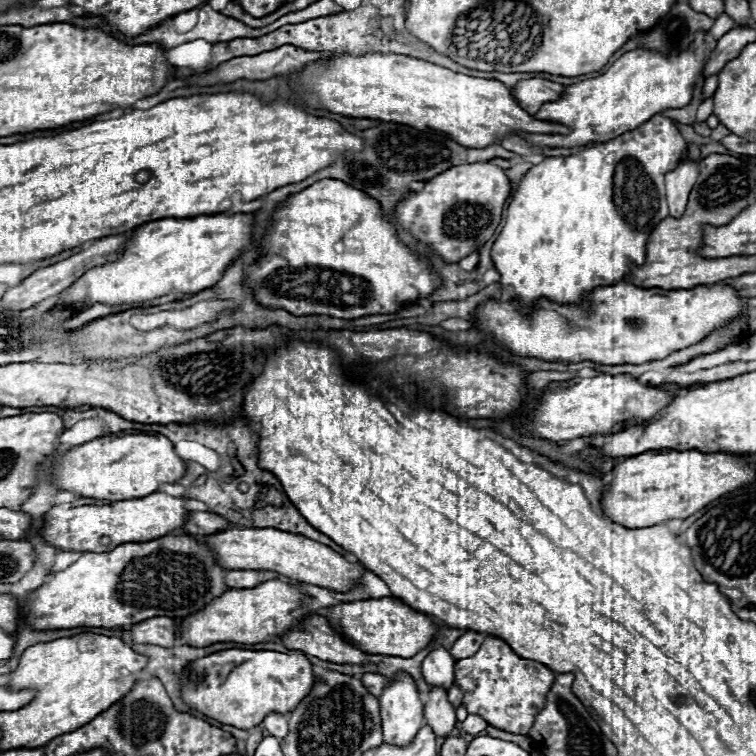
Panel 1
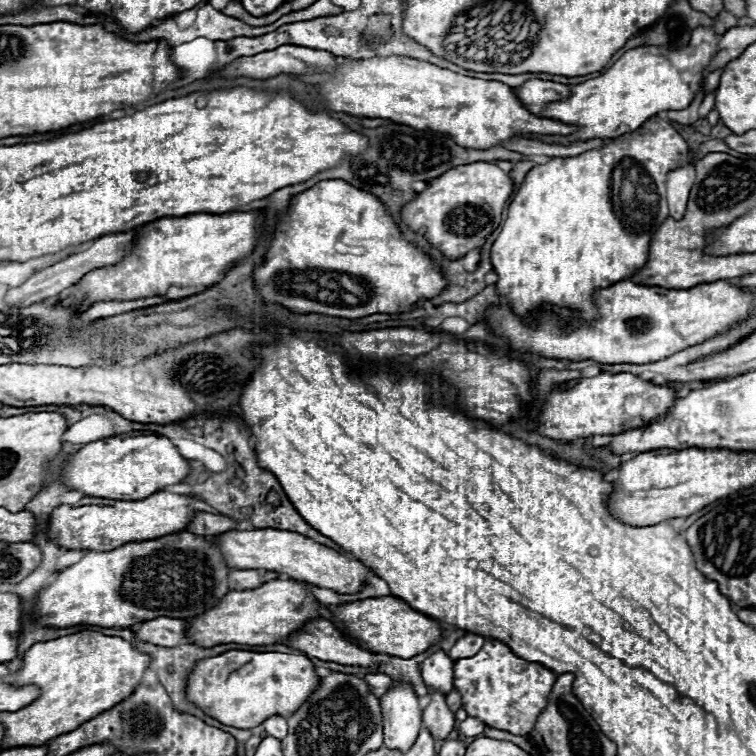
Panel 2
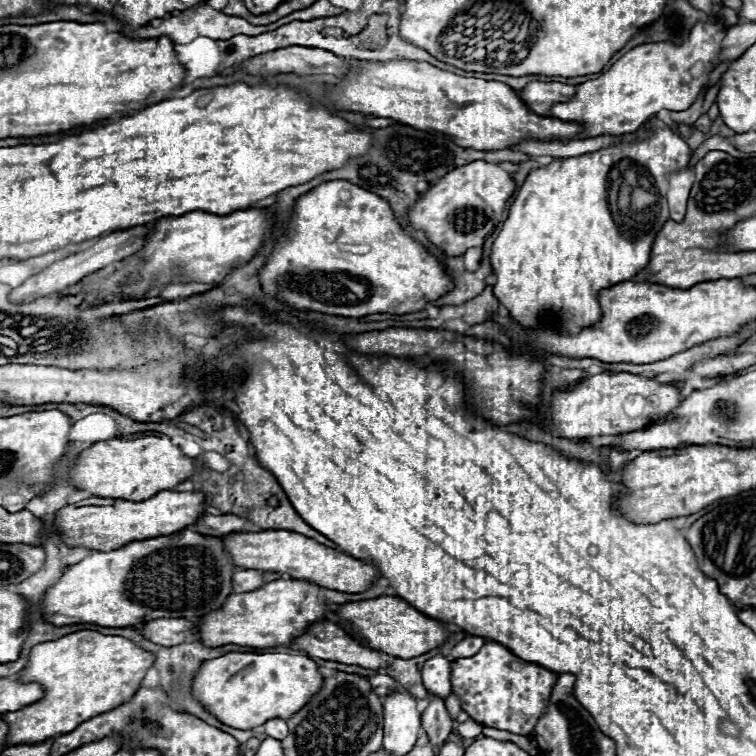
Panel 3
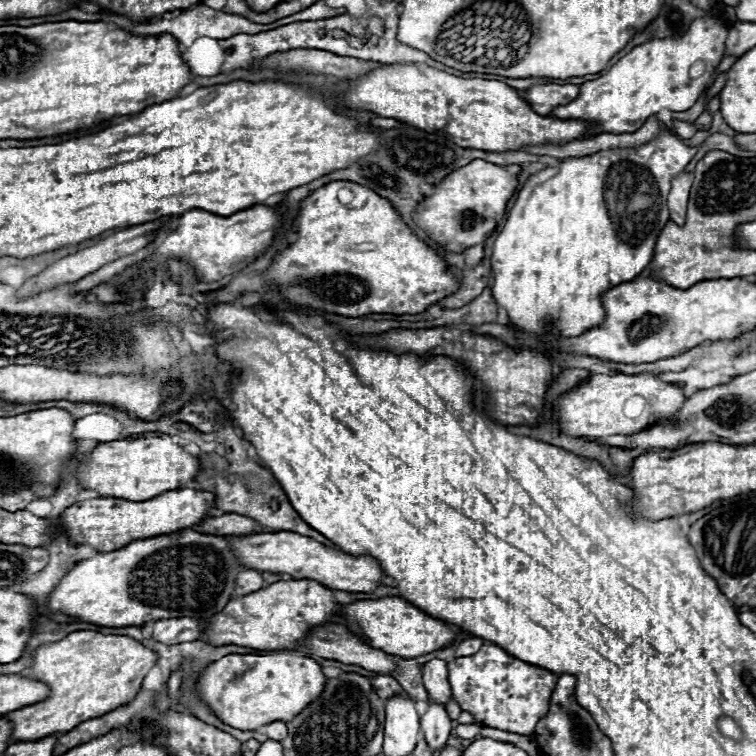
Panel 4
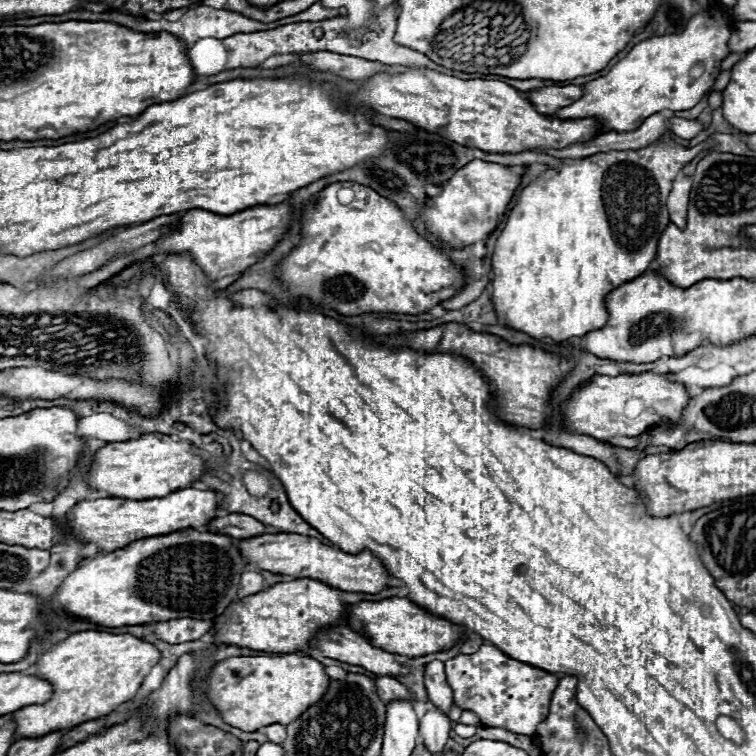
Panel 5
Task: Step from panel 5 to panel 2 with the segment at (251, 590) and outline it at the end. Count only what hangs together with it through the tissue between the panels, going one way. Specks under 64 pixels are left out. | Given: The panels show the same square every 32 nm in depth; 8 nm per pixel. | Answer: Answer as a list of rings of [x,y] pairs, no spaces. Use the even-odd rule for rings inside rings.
[[[232,570],[230,572],[230,588],[232,590],[252,590],[258,588],[260,582],[260,574],[258,570]]]

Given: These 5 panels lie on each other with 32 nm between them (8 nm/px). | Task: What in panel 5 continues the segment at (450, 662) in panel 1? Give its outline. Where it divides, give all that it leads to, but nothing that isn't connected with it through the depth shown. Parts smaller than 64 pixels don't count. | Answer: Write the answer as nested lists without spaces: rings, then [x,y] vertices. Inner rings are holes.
[[[432,660],[432,662],[426,664],[424,684],[426,684],[426,690],[428,690],[430,702],[434,706],[438,706],[442,712],[448,712],[450,704],[452,704],[452,688],[448,686],[448,680],[446,680],[444,662]]]

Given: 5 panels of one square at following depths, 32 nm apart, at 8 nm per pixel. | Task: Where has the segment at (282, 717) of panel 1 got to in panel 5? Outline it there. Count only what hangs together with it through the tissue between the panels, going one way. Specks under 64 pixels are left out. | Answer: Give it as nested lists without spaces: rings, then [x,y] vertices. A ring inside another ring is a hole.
[[[270,724],[270,726],[264,726],[262,732],[268,736],[270,742],[276,742],[276,744],[282,744],[282,740],[286,738],[286,726],[284,726],[284,724]]]

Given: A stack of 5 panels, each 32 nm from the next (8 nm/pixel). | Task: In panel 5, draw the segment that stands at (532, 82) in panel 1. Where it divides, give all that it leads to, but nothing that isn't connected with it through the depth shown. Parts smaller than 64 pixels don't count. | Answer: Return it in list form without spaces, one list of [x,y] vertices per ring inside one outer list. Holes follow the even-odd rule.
[[[542,86],[526,94],[540,114],[554,114],[558,108],[564,108],[576,102],[582,96],[582,86]]]

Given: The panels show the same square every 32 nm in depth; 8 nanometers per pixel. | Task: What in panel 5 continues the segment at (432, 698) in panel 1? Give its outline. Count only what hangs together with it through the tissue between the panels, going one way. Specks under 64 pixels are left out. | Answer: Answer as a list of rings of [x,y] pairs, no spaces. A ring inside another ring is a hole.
[[[430,708],[422,720],[420,720],[420,734],[422,734],[422,742],[424,746],[436,754],[436,752],[442,752],[446,742],[448,742],[448,734],[450,734],[450,718],[440,710],[440,708]]]

